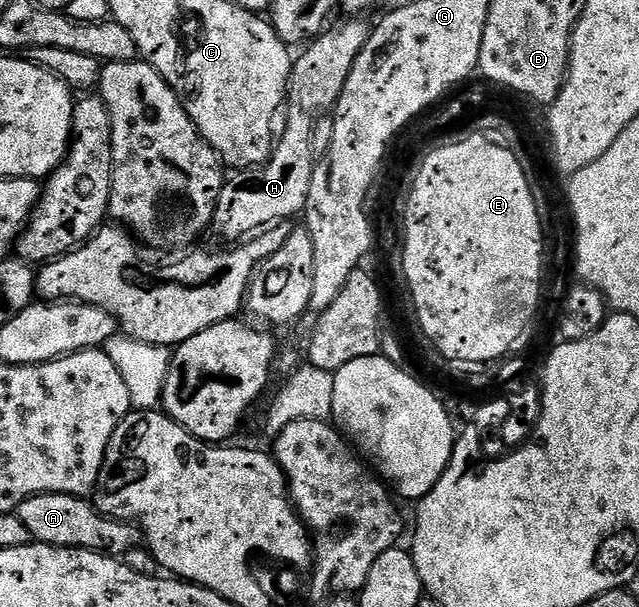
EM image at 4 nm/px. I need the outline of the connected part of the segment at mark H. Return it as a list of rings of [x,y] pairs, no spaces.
[[[365,18],[350,20],[353,20],[350,24],[335,25],[336,23],[334,23],[328,30],[322,31],[321,35],[304,49],[306,52],[301,57],[298,55],[294,59],[293,69],[289,75],[289,85],[285,91],[285,104],[287,105],[283,112],[285,129],[282,132],[280,129],[279,139],[276,141],[269,159],[263,164],[258,164],[256,168],[238,171],[233,174],[233,177],[230,175],[221,187],[211,228],[214,233],[217,231],[223,239],[229,240],[225,242],[244,241],[274,224],[292,221],[294,219],[292,216],[300,217],[304,213],[307,194],[311,190],[311,174],[315,163],[315,158],[311,154],[313,126],[322,115],[321,108],[329,110],[336,105],[339,94],[343,94],[347,74],[351,74],[351,70],[355,66],[355,58],[369,41],[371,24],[368,24]]]

